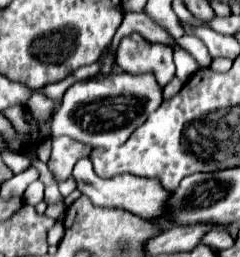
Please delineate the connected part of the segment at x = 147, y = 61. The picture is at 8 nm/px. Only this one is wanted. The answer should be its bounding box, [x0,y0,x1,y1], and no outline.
[116,32,176,86]

